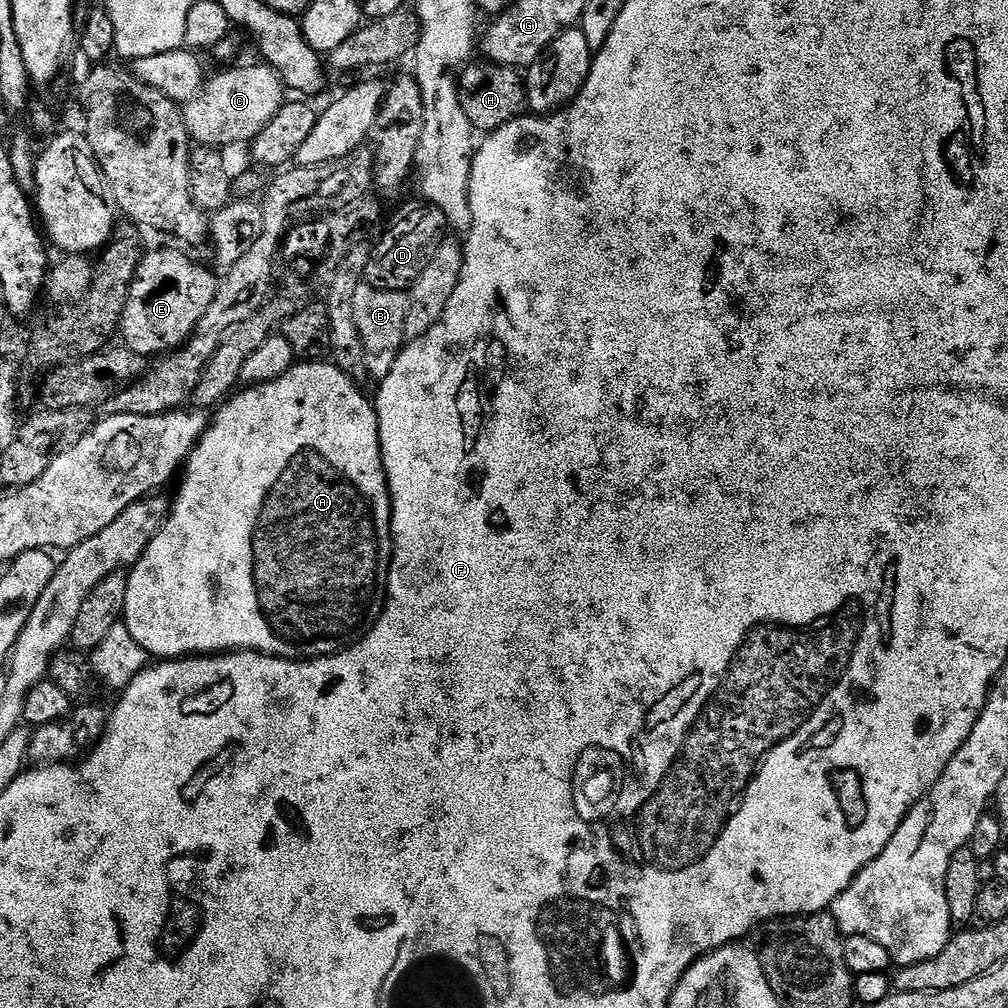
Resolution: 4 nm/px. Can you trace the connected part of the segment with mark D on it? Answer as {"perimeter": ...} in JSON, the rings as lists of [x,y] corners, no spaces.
{"perimeter":[[[417,198],[413,204],[406,205],[397,214],[392,229],[377,242],[376,249],[364,268],[363,283],[378,290],[408,292],[446,239],[444,228],[446,229],[444,212],[438,210],[438,206],[428,203],[423,198]]]}

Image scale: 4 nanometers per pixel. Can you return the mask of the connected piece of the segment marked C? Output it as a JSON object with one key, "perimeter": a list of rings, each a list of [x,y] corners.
{"perimeter":[[[263,62],[232,68],[205,79],[196,95],[183,105],[189,137],[200,146],[252,142],[286,103],[286,85],[275,70]]]}

